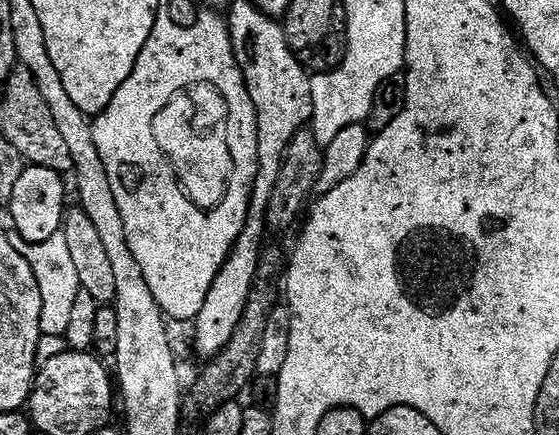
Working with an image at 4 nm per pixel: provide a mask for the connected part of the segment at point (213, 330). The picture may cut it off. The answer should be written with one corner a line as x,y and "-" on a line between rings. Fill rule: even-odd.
250,217
244,222
244,227
234,241
228,260
222,265
218,277
214,277
214,285
210,285
210,293
206,301
202,301
202,309
196,314
196,351
201,360
207,361
222,353
234,331
238,329
238,321
242,321
242,309
246,309
246,301
250,297
250,285
254,285
254,277
258,269
258,261
262,250
260,238
266,232
266,223
263,218

